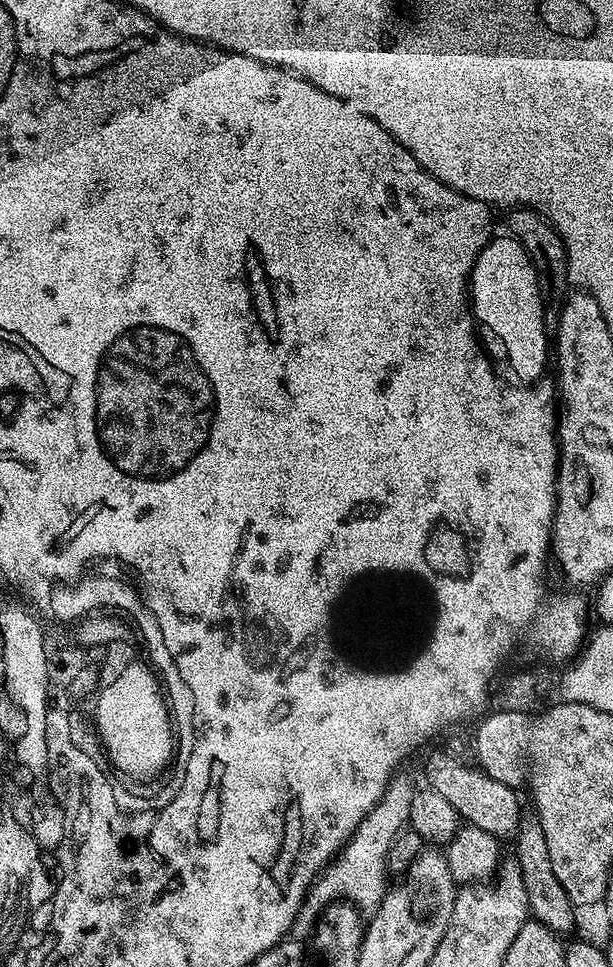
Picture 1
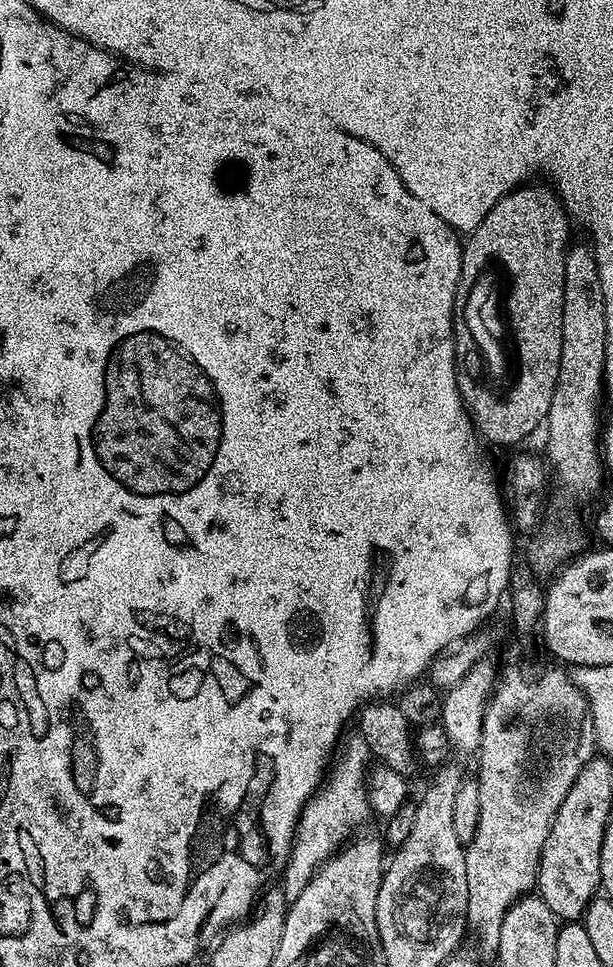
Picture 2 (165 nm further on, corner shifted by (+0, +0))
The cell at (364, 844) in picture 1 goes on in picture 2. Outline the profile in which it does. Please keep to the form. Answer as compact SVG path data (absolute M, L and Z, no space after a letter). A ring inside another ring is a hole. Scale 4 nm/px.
M359 738L353 740L352 749L345 754L340 768L333 767L327 773L322 786L316 789L315 796L309 798L300 812L300 819L296 821L292 853L288 856L288 865L284 867L282 873L284 896L289 902L296 900L298 894L306 890L306 886L312 881L312 873L324 865L330 857L335 856L349 837L360 830L355 828L362 827L367 822L368 816L370 817L366 769L369 767L368 760L371 761L373 755L364 740Z

